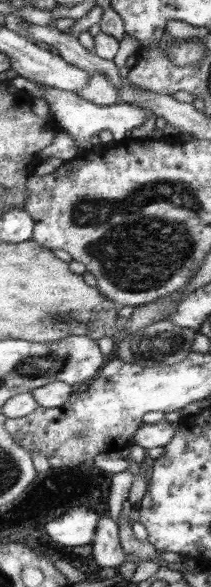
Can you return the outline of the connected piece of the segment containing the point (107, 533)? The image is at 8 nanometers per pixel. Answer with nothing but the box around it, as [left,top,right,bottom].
[93,516,126,570]

